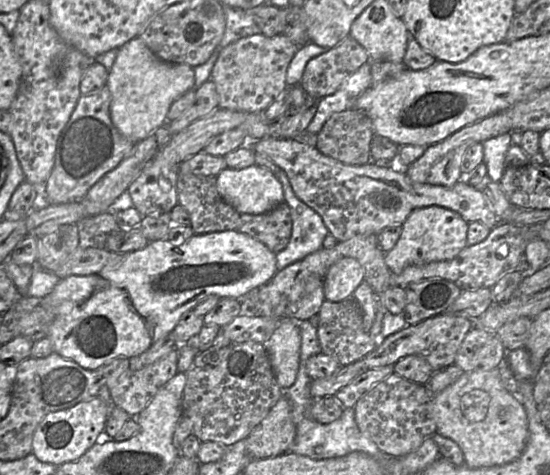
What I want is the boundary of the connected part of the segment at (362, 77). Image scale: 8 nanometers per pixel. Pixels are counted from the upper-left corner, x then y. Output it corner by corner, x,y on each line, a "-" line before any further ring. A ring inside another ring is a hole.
369,60
344,79
337,91
319,99
317,111
305,133
317,135
325,121
334,113
355,109
358,97
371,87
371,79
371,62

